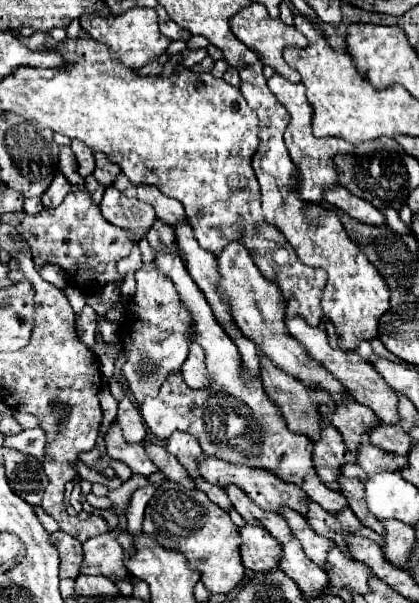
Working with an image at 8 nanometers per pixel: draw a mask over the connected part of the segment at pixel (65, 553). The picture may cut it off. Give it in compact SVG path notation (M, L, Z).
M53 533L51 543L57 547L61 559L59 575L63 579L75 579L81 567L81 543L65 533Z

